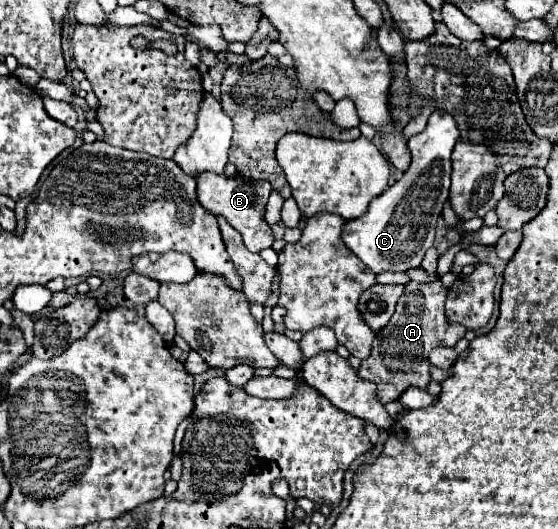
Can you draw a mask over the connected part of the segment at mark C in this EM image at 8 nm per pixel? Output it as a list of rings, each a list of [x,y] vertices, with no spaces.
[[[431,113],[425,131],[409,139],[413,155],[405,175],[371,201],[367,213],[343,225],[345,245],[373,271],[405,271],[419,267],[425,251],[433,245],[435,225],[449,195],[451,183],[451,151],[459,131],[449,113]]]

